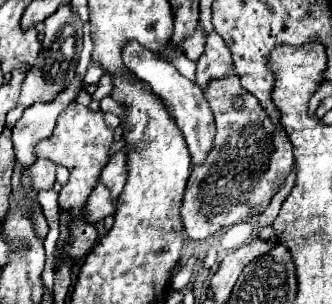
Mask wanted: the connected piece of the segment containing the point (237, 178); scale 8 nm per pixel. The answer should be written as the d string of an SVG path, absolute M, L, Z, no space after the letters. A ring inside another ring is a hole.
M236 72L212 80L204 96L214 114L214 146L204 162L192 168L180 210L184 228L194 240L208 238L226 226L246 222L254 218L254 214L264 212L272 196L294 170L292 144L284 128L278 128L258 100L240 86ZM234 98L242 98L244 104L240 110L234 108Z

